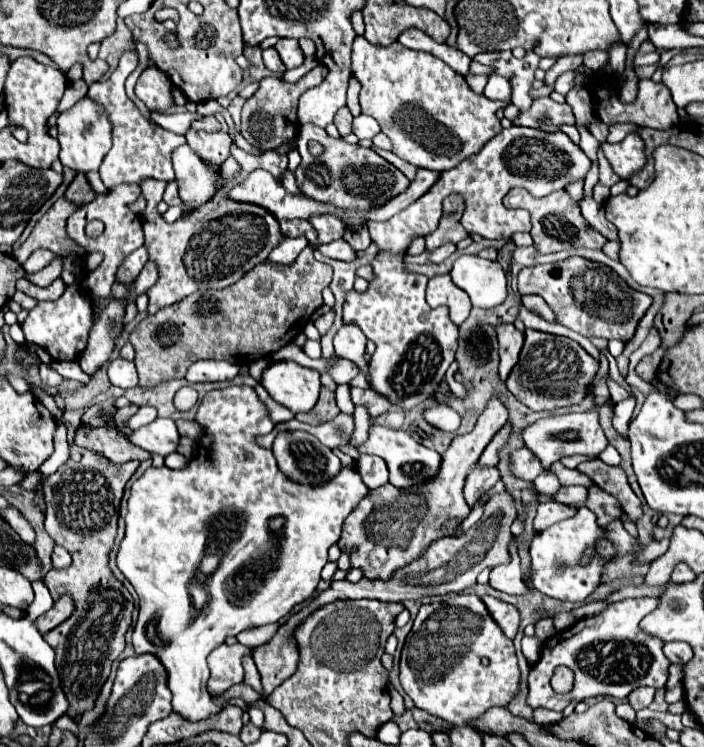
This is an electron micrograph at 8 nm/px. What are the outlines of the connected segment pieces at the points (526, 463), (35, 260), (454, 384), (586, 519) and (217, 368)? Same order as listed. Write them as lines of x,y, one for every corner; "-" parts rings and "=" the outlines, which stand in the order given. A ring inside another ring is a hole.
520,448
516,450
512,456
512,470
518,478
524,478
524,480
536,480
544,468
540,466
540,460
528,450
528,448
=
42,248
42,250
36,250
36,252
34,252
26,262
24,262
22,268
24,268
28,274
38,272
38,270
42,270
42,268
44,268
44,266
54,258
54,256
56,256
56,254
50,252
50,250
44,250
44,248
=
454,361
446,372
445,381
448,383
451,391
457,397
465,399
467,394
466,388
464,388
464,386
460,382
456,381
456,379
454,378
454,374
456,373
457,369
458,363
=
578,508
578,512
562,522
556,522
540,532
534,532
530,542
530,572
532,572
532,584
536,590
540,590
546,596
558,598
558,600
570,600
570,602
584,602
592,590
600,584
604,566
626,556
636,554
642,548
640,538
628,534
620,520
612,520
610,526
600,526
596,514
588,508
-
606,536
614,544
616,554
612,560
606,560
602,554
598,554
598,540
-
586,550
592,550
592,560
584,562
=
200,360
188,368
186,380
190,384
194,384
194,382
224,382
224,380
232,380
236,374
238,374
238,364
218,362
218,360

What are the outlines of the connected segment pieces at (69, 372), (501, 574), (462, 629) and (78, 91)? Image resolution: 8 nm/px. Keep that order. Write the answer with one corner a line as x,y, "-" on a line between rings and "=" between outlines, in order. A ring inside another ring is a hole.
52,362
52,368
62,374
66,380
78,380
82,384
88,384
92,380
90,374
84,374
80,370
80,364
78,362
=
510,542
512,562
508,566
498,566
490,570
490,586
506,594
526,594
528,588
522,584
520,557
516,554
516,542
=
458,594
446,602
430,602
420,608
402,648
400,660
400,682
406,694
414,700
416,708
426,710
452,726
470,726
484,714
484,710
492,706
506,706
518,690
518,680
520,670
512,640
502,634
500,626
496,626
494,618
488,614
488,608
478,596
-
482,658
490,658
490,666
482,666
=
80,79
71,82
66,89
67,90
65,91
56,112
61,113
74,106
76,102
87,95
88,85
83,79

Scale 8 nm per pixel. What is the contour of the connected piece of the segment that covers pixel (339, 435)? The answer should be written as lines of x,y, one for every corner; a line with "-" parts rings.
338,414
336,420
326,422
322,426
310,426
310,424
302,424
298,420
290,420
290,422
276,424
268,436
258,436
256,442
264,448
272,448
272,440
276,438
278,432
282,432
282,430
306,430
306,432
314,434
324,446
334,448
334,446
342,446
342,444
350,442
352,428
354,428
354,420
348,414

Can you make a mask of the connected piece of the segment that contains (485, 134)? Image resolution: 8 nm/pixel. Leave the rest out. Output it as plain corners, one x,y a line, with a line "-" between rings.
356,36
354,42
352,42
352,74
354,74
354,76
360,80
360,84
362,84
362,90
360,90
362,114
368,114
368,116
372,116
372,118
378,120
382,132
392,140
392,152
394,152
396,156
400,156
402,160
406,160
406,162
410,162
410,164
414,164
414,166
418,166
418,168
428,168
428,170
440,170
440,172
444,172
444,170
450,170
450,168
454,168
456,164
460,164
464,158
476,154
490,138
494,138
494,136
502,130
500,120
496,118
496,110
505,108
510,104
510,102
488,100
488,98
484,98
484,96
474,94
474,92
466,86
464,76
456,74
452,68
448,68
444,62
440,62
440,58
436,58
436,56
432,56
432,54
424,54
422,50
408,50
406,46
400,46
400,42
394,42
394,44
390,44
390,46
372,46
364,36

